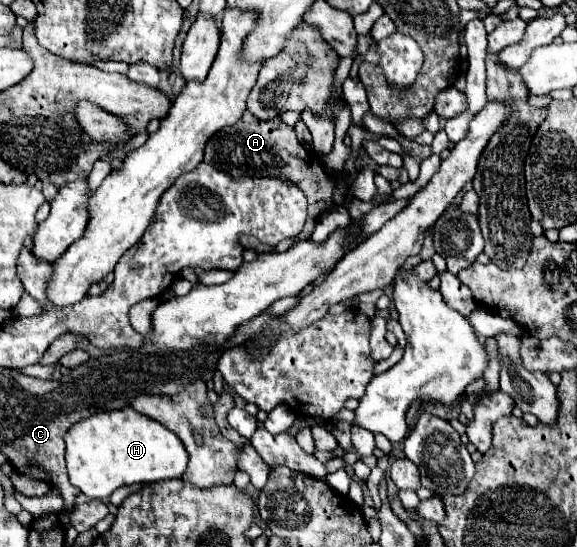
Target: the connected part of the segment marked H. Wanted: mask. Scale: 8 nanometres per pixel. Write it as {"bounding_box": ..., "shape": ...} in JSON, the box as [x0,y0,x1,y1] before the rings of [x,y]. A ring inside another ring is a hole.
{"bounding_box":[65,406,189,500],"shape":[[[131,406],[77,422],[67,432],[65,444],[69,480],[91,500],[107,500],[113,490],[129,484],[181,478],[189,462],[189,454],[175,432]]]}

